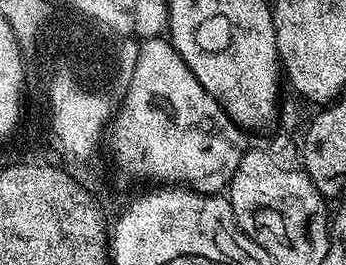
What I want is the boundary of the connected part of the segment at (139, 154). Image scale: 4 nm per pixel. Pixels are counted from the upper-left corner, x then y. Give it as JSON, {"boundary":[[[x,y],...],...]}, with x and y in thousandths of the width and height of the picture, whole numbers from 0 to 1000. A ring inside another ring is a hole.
{"boundary":[[[474,136],[434,140],[405,158],[396,249],[373,291],[361,370],[344,396],[358,415],[338,483],[329,491],[329,574],[338,577],[353,638],[393,657],[405,691],[486,691],[500,706],[543,706],[566,728],[636,732],[679,660],[691,600],[723,558],[711,491],[645,419],[645,404],[595,343],[587,313],[564,298],[552,253],[529,238],[517,192],[506,192],[497,155]]]}

